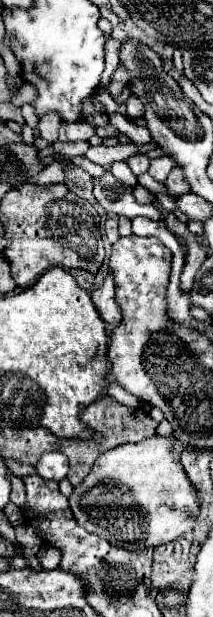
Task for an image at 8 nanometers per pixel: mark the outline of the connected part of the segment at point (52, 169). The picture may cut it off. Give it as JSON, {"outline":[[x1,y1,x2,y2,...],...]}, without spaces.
{"outline":[[52,162,44,168,42,174,38,174,36,178,28,178,28,182,34,182,34,184,56,184,56,182,64,182,66,178,66,168,62,168,60,162]]}

